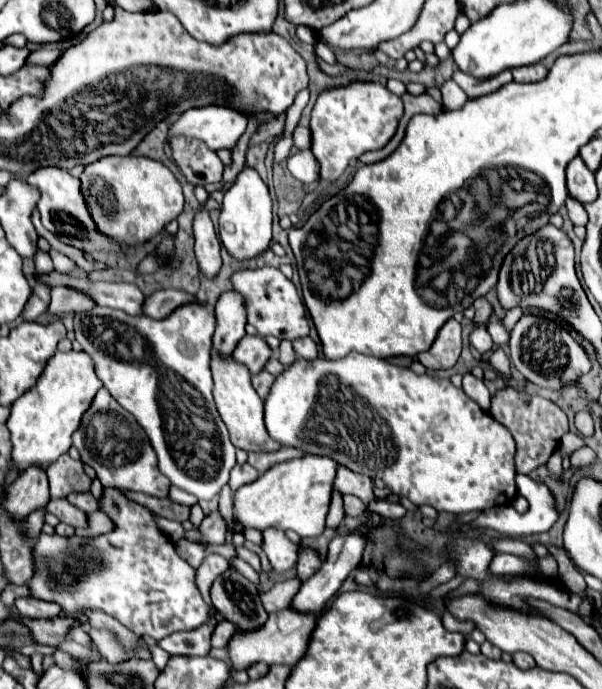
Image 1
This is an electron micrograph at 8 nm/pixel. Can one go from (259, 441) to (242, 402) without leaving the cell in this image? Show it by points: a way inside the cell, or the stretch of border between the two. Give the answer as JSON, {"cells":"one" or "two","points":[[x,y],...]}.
{"cells":"one","points":[[249,422]]}

